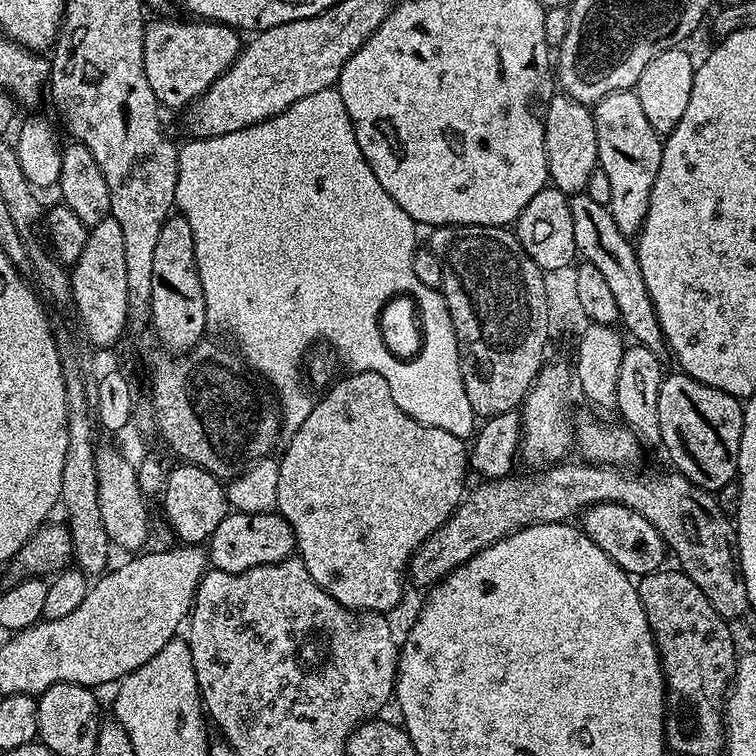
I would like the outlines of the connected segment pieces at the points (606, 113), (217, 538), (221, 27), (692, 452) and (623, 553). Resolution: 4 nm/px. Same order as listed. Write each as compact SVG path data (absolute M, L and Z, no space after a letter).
M625 90L623 92L612 92L606 98L602 98L594 106L594 130L596 131L596 141L598 142L598 167L606 170L606 174L610 177L610 207L614 222L618 222L618 230L622 230L622 234L629 238L635 237L640 229L644 227L644 219L646 218L646 210L650 210L650 190L654 190L654 178L658 178L658 166L662 166L662 150L665 145L662 143L661 133L654 130L654 126L650 126L650 121L646 118L646 113L642 110L642 102L638 102L635 91Z
M275 510L262 514L229 511L222 522L218 522L218 530L214 530L212 537L206 541L206 556L211 567L226 574L239 574L254 566L282 562L295 552L294 530L290 522L286 522L286 518L282 518Z
M152 20L144 25L142 38L142 58L146 66L146 79L150 81L150 90L154 90L157 105L168 108L187 109L193 100L204 95L204 91L235 62L242 51L241 33L227 24L215 22L192 22L183 24L180 20Z
M675 374L676 376L665 375L661 382L661 388L658 390L658 426L661 427L661 445L663 450L668 451L668 456L673 460L675 471L680 472L690 482L694 482L700 488L705 488L707 492L716 494L720 488L726 486L727 483L737 479L736 467L738 466L738 450L742 442L742 426L744 425L744 404L739 399L730 394L726 394L722 390L718 390L714 386L706 386L706 382L698 382L694 378L683 374Z
M602 502L584 509L583 520L582 531L590 538L590 542L594 542L594 546L601 550L606 550L608 557L629 576L639 578L651 572L659 572L665 567L665 542L649 520L642 518L642 514L621 504Z

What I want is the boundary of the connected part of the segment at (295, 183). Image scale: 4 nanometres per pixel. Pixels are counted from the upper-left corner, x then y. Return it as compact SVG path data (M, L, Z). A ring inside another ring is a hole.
M335 87L318 90L318 94L306 94L306 98L294 102L282 114L254 126L234 130L234 134L192 138L187 142L189 144L181 143L178 148L175 207L179 215L184 216L186 222L190 222L190 231L194 233L196 269L202 282L202 294L206 298L206 318L213 329L216 327L220 332L229 332L240 343L239 355L274 389L280 403L281 431L288 436L296 433L313 409L314 396L311 396L307 386L302 383L302 362L306 352L316 342L322 341L333 344L340 351L341 360L350 366L352 372L382 374L382 378L386 378L386 386L390 386L390 395L394 397L394 402L398 402L400 409L410 414L410 418L438 430L450 430L450 434L455 436L471 437L477 431L478 417L470 406L470 398L466 398L466 386L460 369L460 351L456 345L456 331L448 309L448 296L440 288L425 286L414 275L412 255L418 247L418 225L410 218L410 214L406 214L406 210L402 210L402 206L398 206L398 202L394 202L394 198L390 198L390 194L386 194L386 190L382 190L382 182L378 182L374 170L370 170L358 146L352 119L346 110L346 102L342 102L340 91ZM405 290L416 292L416 297L421 301L420 309L426 317L425 323L428 324L428 348L424 348L424 356L420 356L416 364L396 364L396 360L392 360L387 340L384 340L380 333L380 311L384 296Z

